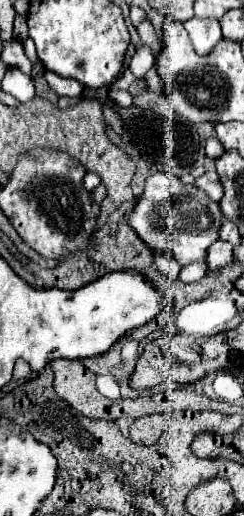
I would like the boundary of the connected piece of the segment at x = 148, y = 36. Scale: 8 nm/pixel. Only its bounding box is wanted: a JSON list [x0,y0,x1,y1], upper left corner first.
[138,21,162,61]

